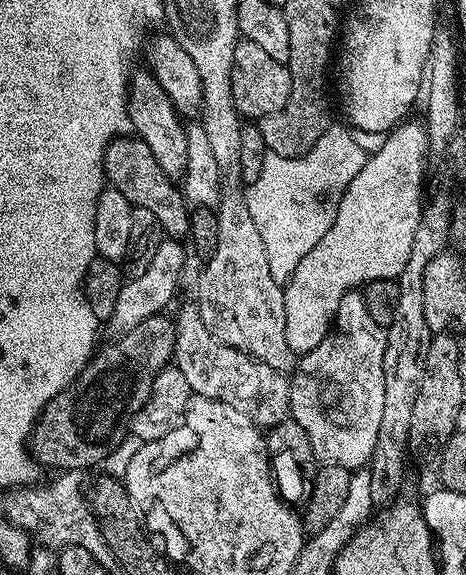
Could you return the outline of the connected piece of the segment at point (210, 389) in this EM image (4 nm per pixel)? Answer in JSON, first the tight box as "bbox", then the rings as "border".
{"bbox":[173,302,290,430],"border":[[[190,302],[187,308],[179,310],[173,332],[173,363],[180,374],[184,374],[194,396],[219,400],[232,406],[232,410],[244,414],[262,430],[269,430],[290,416],[289,379],[283,373],[274,371],[272,366],[251,360],[240,350],[215,340],[200,318],[197,303]]]}

